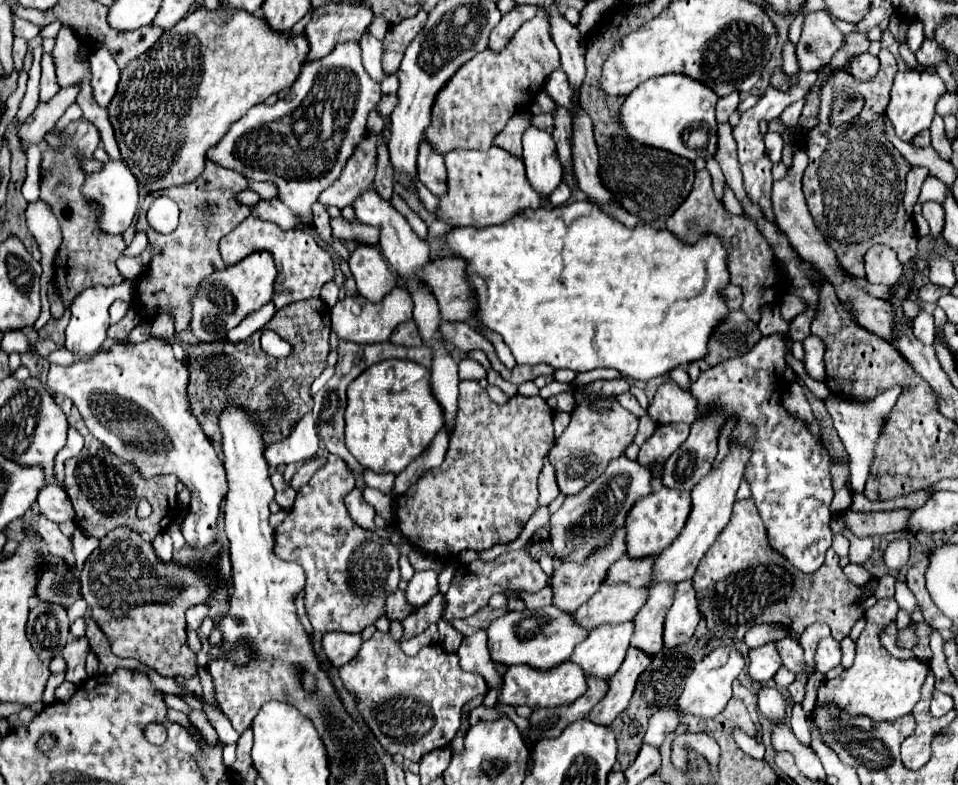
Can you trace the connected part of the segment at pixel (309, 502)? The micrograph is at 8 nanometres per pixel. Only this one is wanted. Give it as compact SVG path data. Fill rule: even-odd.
M328 455L326 467L316 471L316 475L298 489L290 515L284 519L280 529L276 529L274 553L280 559L292 559L306 573L306 613L314 627L314 639L322 639L328 631L346 631L348 625L372 625L380 615L384 615L384 597L396 591L400 583L400 551L376 531L364 529L350 519L344 507L344 497L352 489L354 475L348 465L340 457Z

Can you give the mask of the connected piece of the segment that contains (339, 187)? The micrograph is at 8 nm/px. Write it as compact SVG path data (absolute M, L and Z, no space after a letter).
M388 123L378 135L370 135L370 139L364 139L348 165L344 167L344 173L334 181L324 193L320 193L322 205L336 205L336 207L348 207L364 189L368 189L376 175L376 159L378 159L378 141L388 141Z

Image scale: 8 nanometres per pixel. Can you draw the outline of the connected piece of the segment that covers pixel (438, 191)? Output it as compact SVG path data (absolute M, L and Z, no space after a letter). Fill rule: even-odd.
M422 141L418 155L418 179L424 187L428 187L436 197L442 197L448 191L446 185L446 167L444 159L432 151L432 147Z

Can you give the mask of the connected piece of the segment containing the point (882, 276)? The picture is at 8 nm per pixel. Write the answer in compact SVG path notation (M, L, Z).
M872 245L864 255L866 277L870 283L894 285L902 275L902 263L896 257L896 251L886 245Z

